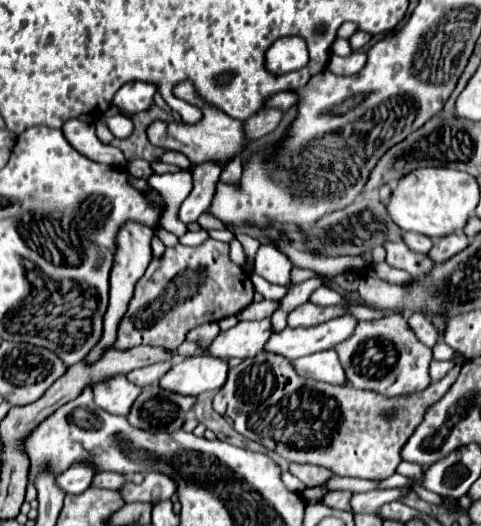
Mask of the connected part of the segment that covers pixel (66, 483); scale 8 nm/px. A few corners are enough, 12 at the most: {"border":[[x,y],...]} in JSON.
{"border":[[77,461],[57,477],[65,493],[89,489],[97,469]]}

